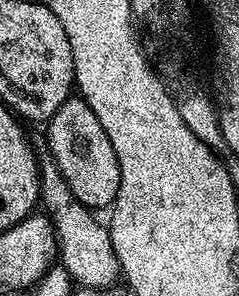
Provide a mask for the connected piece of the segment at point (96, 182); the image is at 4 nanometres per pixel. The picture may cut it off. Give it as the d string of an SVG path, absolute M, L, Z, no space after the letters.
M73 94L64 102L61 110L46 121L45 128L50 159L61 170L65 182L69 182L69 190L73 190L77 202L92 210L110 209L121 186L121 170L113 142L109 142L109 134L105 134L101 122L97 122L97 114L89 110L82 98Z

